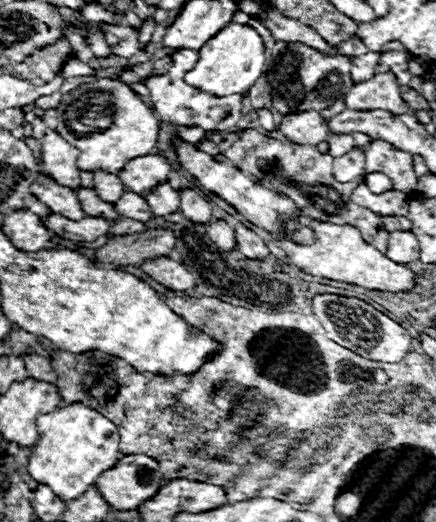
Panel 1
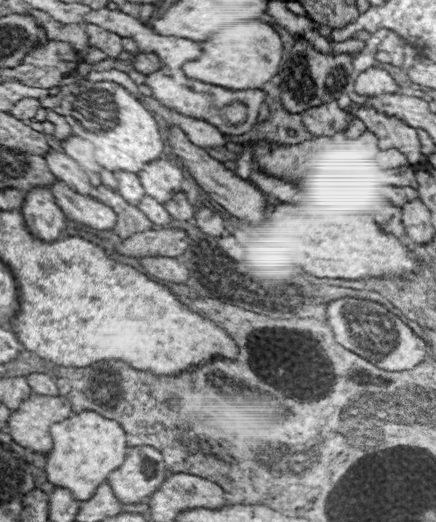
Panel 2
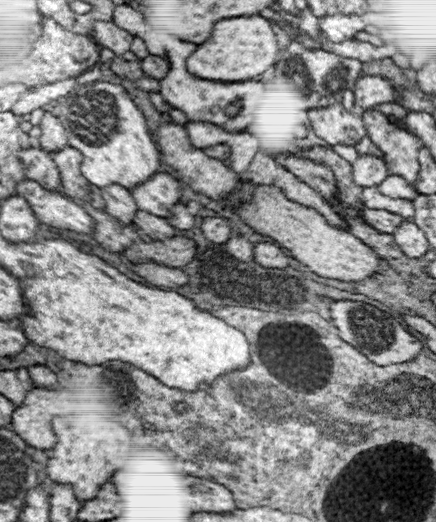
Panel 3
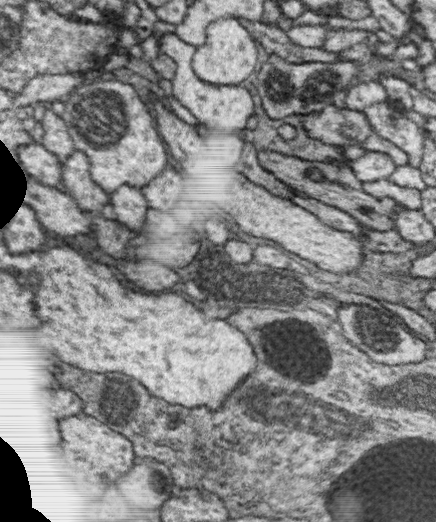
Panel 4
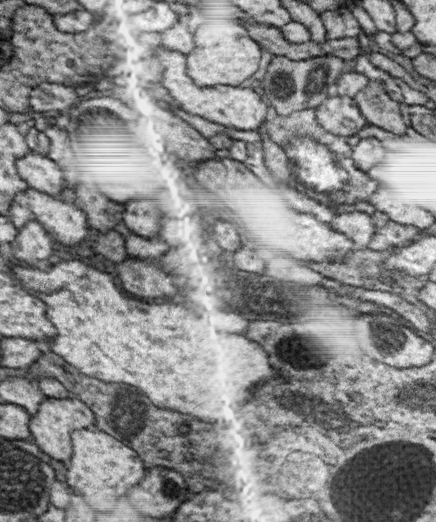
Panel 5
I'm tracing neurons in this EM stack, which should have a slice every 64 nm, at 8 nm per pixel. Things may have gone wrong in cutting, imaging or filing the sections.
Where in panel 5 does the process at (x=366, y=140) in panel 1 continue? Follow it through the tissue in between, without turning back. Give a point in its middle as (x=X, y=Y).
(x=378, y=110)

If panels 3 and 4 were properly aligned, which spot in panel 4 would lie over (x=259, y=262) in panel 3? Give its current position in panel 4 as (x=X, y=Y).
(x=251, y=258)

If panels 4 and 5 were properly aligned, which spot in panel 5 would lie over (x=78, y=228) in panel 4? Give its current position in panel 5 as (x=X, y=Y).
(x=87, y=239)

